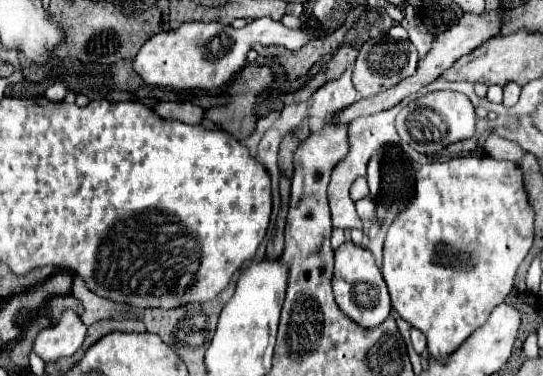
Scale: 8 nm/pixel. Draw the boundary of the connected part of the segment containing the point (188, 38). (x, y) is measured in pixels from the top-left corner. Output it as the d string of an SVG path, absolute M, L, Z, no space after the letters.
M260 17L250 21L242 29L226 27L220 23L182 23L178 29L162 31L150 37L138 55L134 57L134 71L148 83L156 87L174 89L216 89L228 83L246 63L246 53L254 43L260 45L282 45L296 51L310 43L314 35L306 29L288 29L282 21Z

